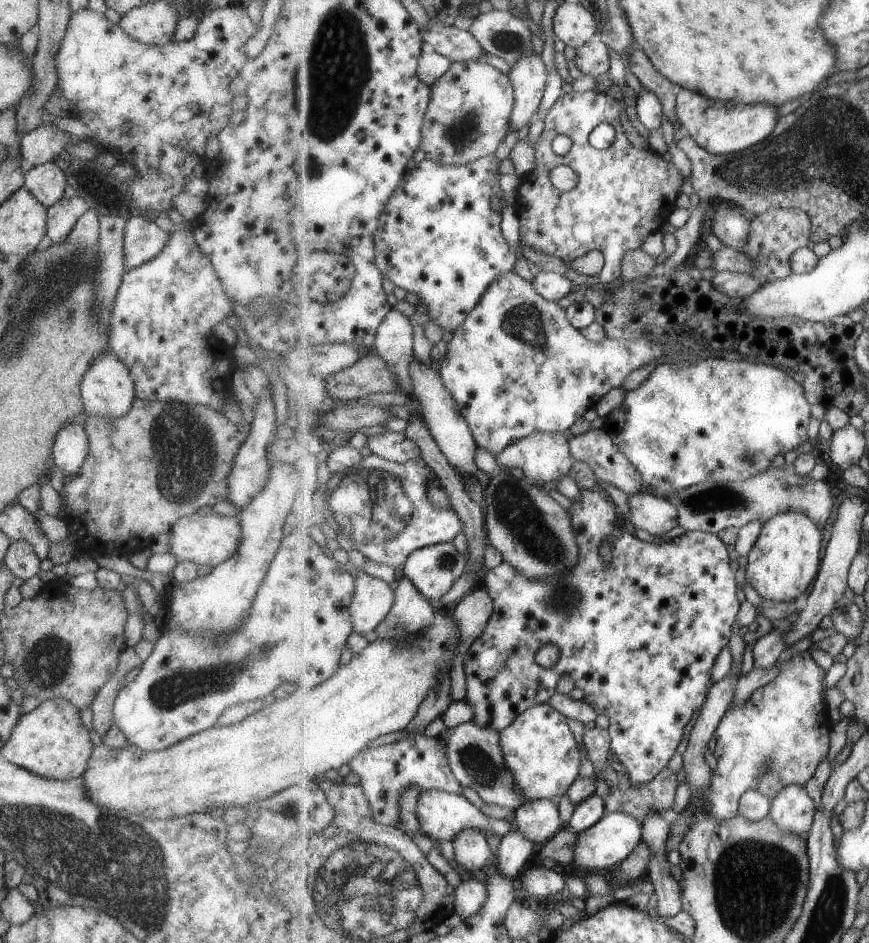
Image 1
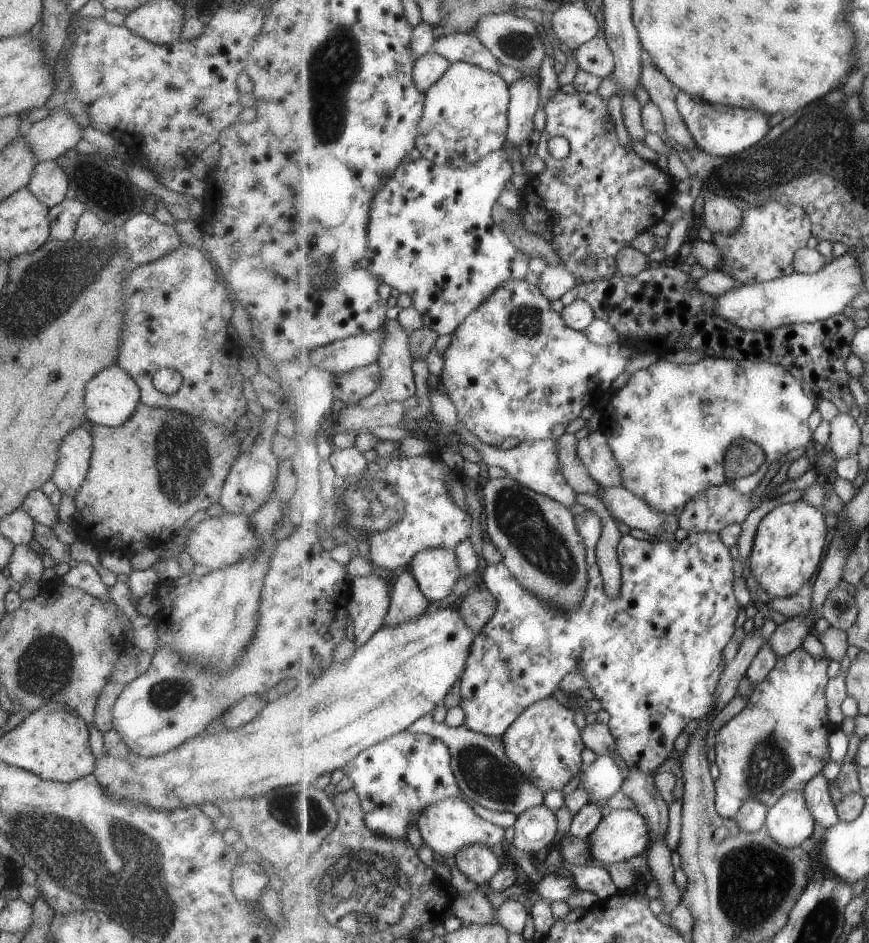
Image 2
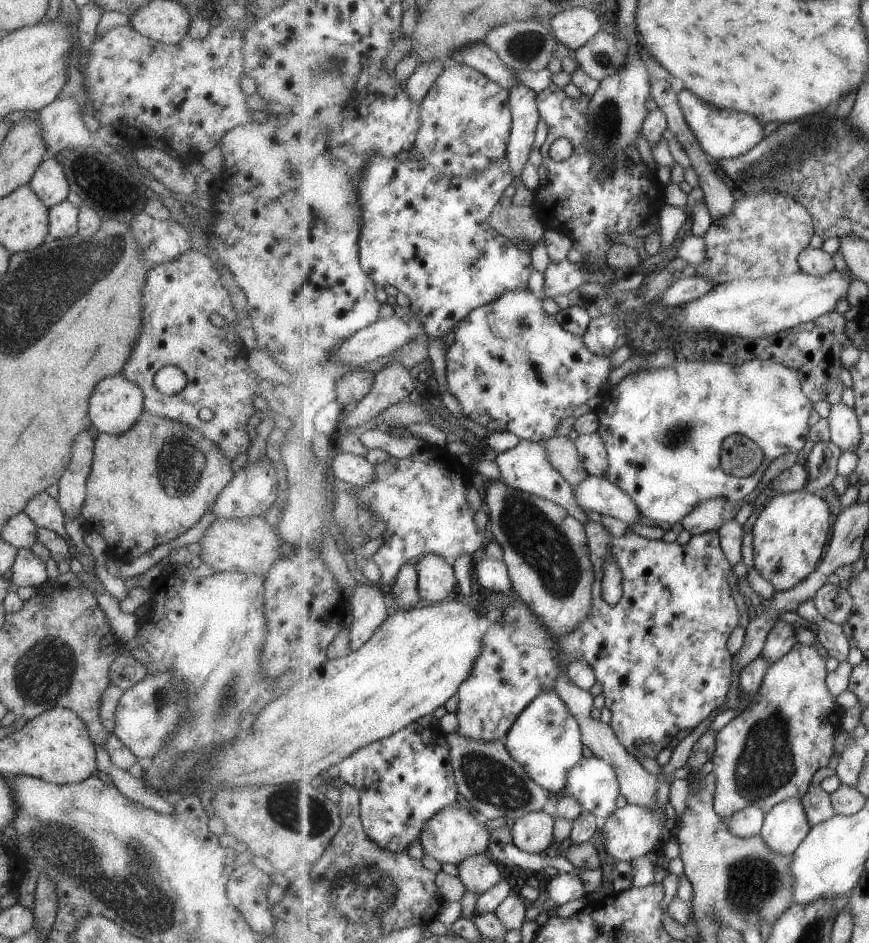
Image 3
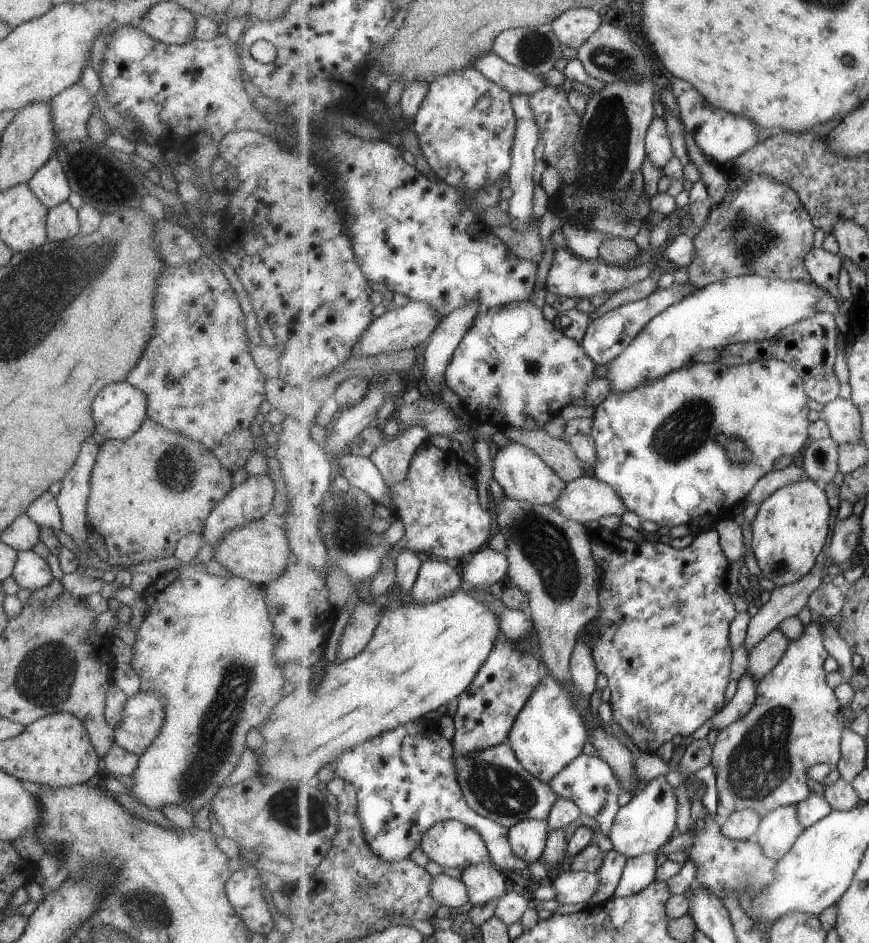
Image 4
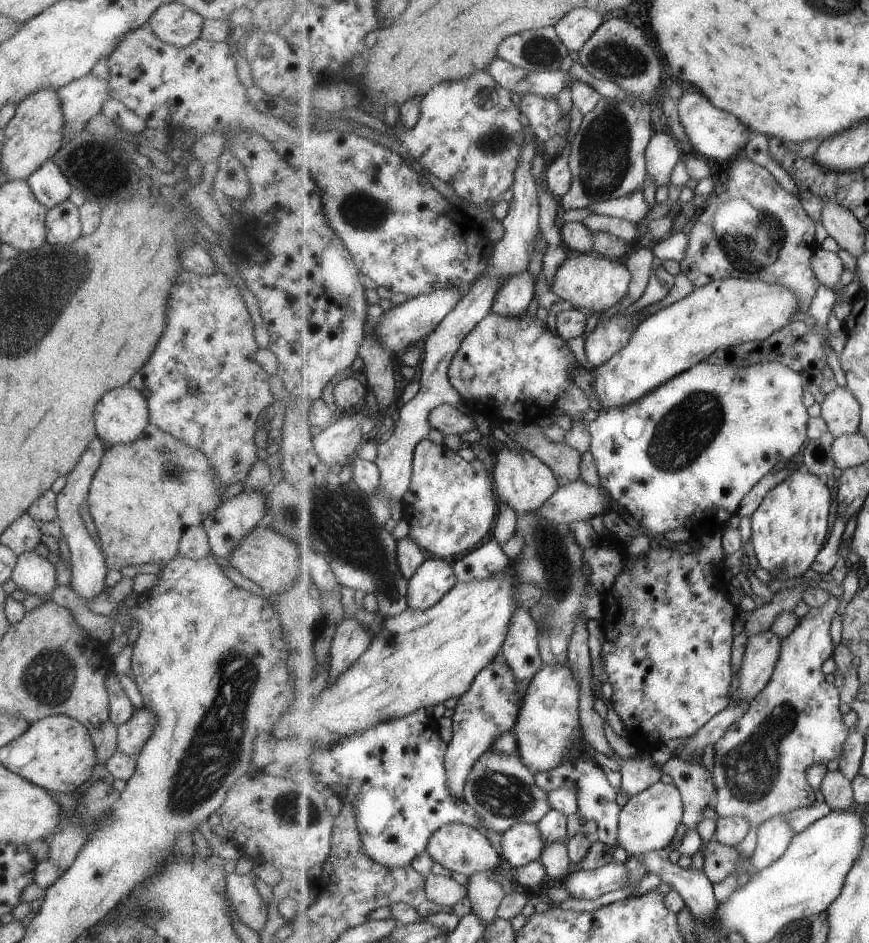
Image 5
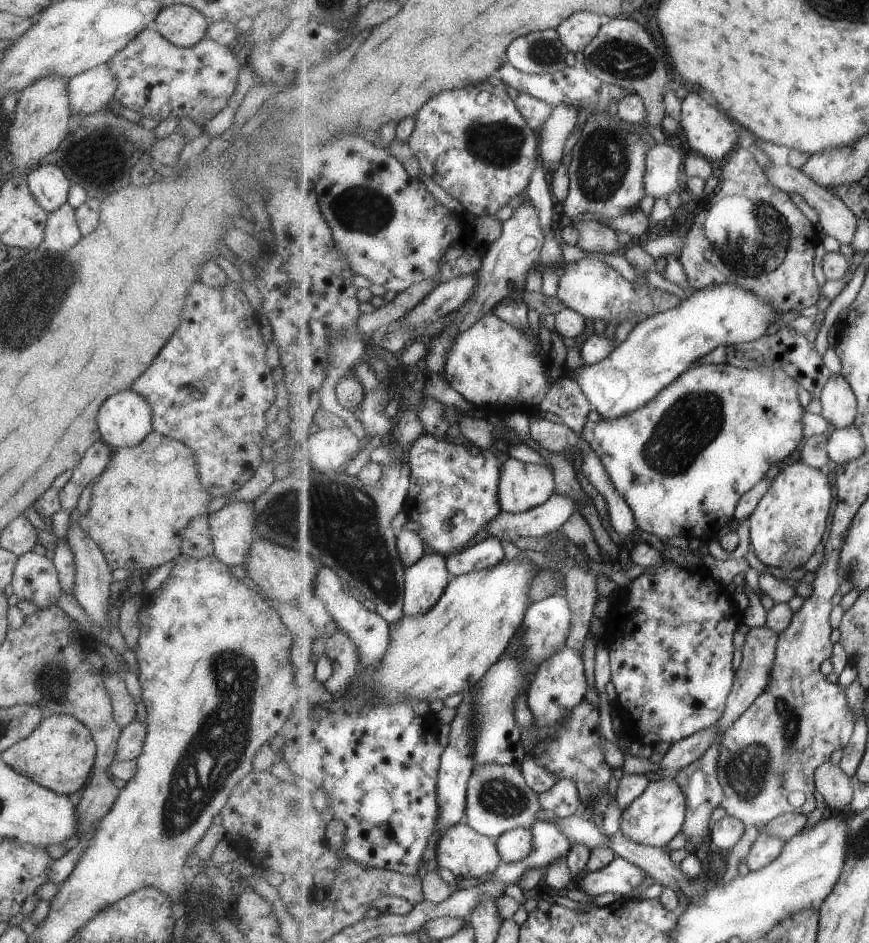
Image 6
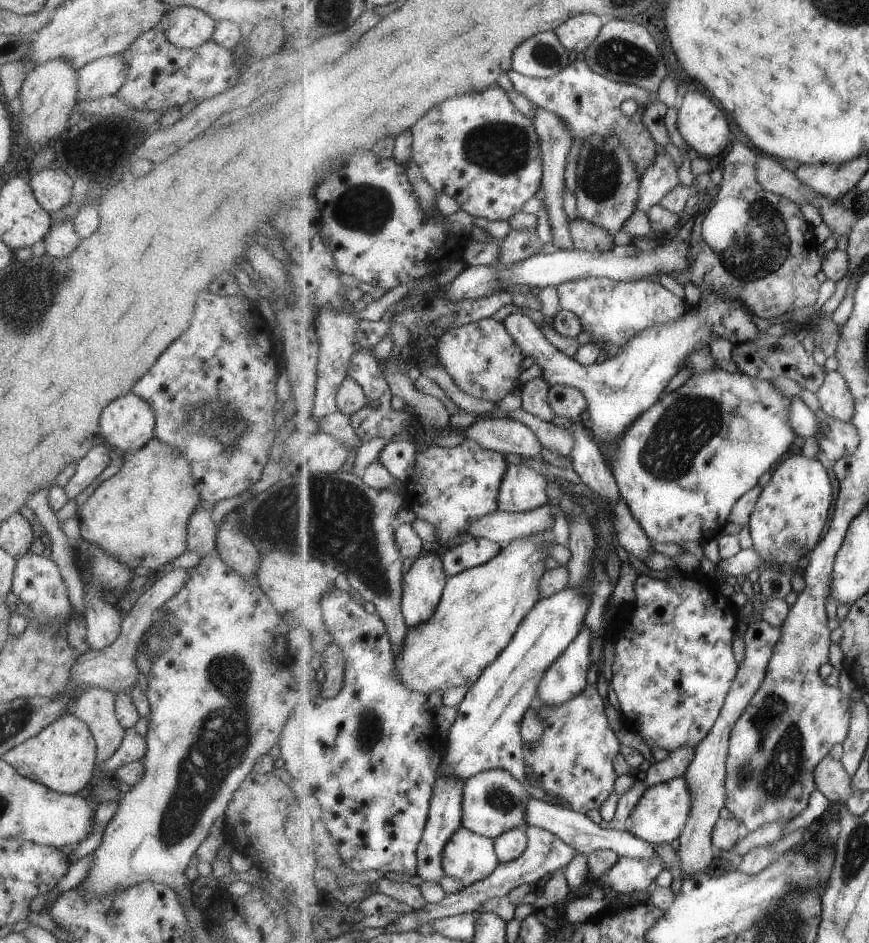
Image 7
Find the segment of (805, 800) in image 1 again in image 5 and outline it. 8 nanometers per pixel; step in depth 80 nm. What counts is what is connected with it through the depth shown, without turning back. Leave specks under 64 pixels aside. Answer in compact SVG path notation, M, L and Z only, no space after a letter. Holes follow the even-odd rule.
M786 814L766 820L759 827L758 843L751 858L755 870L764 869L777 862L785 854L795 835Z

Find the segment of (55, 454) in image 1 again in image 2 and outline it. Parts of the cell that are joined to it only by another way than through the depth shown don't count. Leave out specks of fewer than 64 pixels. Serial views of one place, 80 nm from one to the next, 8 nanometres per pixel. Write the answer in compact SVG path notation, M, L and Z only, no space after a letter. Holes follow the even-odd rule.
M77 426L59 444L59 456L50 480L60 492L74 497L89 466L92 438L83 426Z

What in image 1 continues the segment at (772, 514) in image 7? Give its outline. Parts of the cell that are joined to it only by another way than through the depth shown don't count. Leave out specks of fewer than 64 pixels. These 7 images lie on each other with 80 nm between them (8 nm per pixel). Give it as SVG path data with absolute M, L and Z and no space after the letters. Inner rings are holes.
M785 510L771 520L763 524L758 542L748 554L748 563L745 567L745 580L756 590L763 599L775 601L795 601L801 594L809 593L814 581L818 578L821 561L821 550L823 550L823 528L811 514L805 512L795 512L795 510Z

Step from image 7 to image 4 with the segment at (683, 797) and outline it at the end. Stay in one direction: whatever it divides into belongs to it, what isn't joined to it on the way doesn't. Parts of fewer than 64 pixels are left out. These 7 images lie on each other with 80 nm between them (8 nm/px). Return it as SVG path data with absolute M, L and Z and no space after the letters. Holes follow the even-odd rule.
M665 775L655 778L647 788L634 797L626 798L621 810L615 817L611 832L608 834L613 850L623 854L625 858L635 858L645 853L658 853L677 826L677 798L673 786L667 782Z

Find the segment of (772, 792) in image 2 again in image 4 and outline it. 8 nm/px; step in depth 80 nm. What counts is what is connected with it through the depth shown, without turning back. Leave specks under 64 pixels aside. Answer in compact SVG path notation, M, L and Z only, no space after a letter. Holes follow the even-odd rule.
M811 620L805 634L792 640L783 658L758 684L758 697L750 711L717 734L713 745L711 764L715 770L717 788L717 816L726 820L735 811L756 810L762 818L772 810L785 805L799 805L810 795L807 770L815 764L826 763L836 767L842 757L842 736L845 714L835 690L827 684L823 668L829 658L824 643L822 623Z

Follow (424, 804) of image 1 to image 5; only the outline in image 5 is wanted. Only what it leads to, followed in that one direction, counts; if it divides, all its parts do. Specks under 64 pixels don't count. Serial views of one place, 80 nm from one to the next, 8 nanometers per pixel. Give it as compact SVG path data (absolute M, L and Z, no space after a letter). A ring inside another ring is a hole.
M451 823L436 830L430 838L426 851L436 863L442 864L451 872L461 872L467 877L483 871L501 870L505 867L502 856L495 850L488 836L477 827L465 823Z

